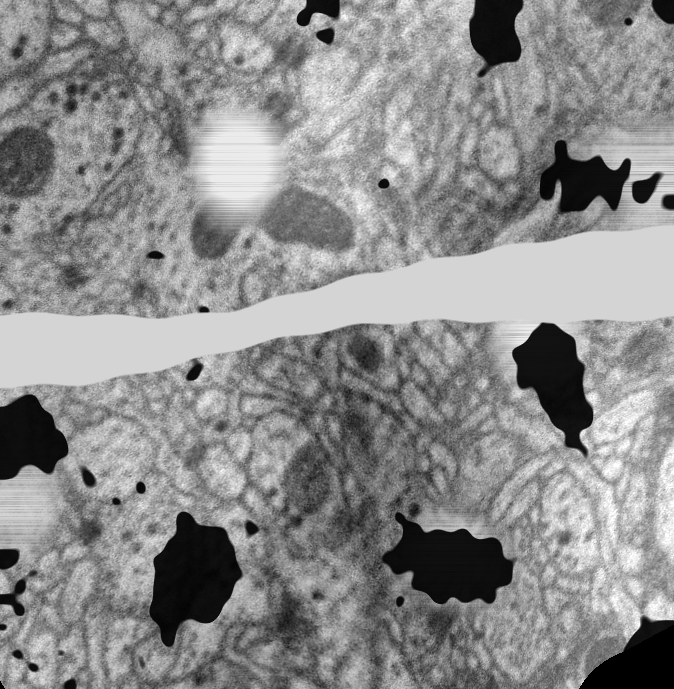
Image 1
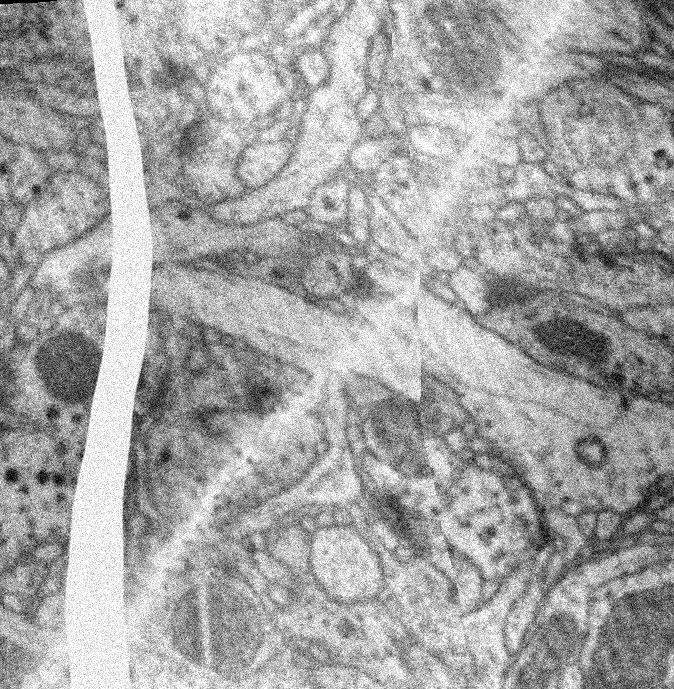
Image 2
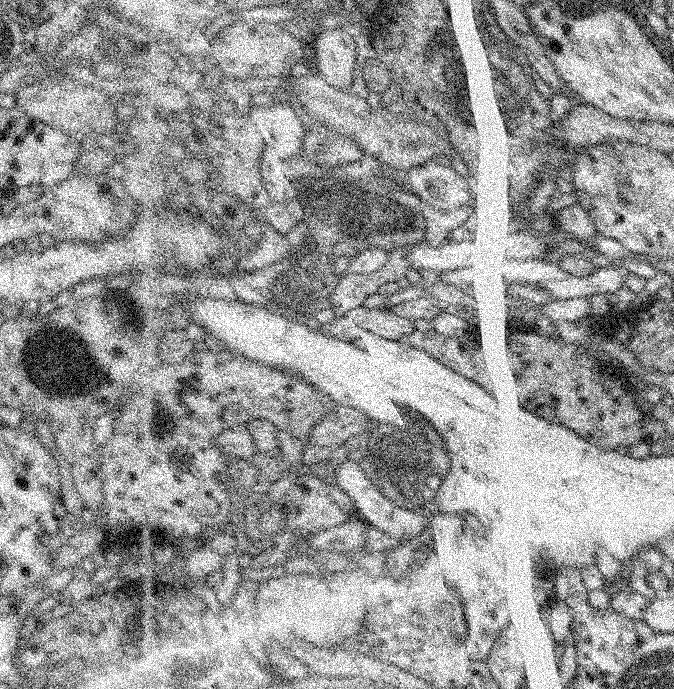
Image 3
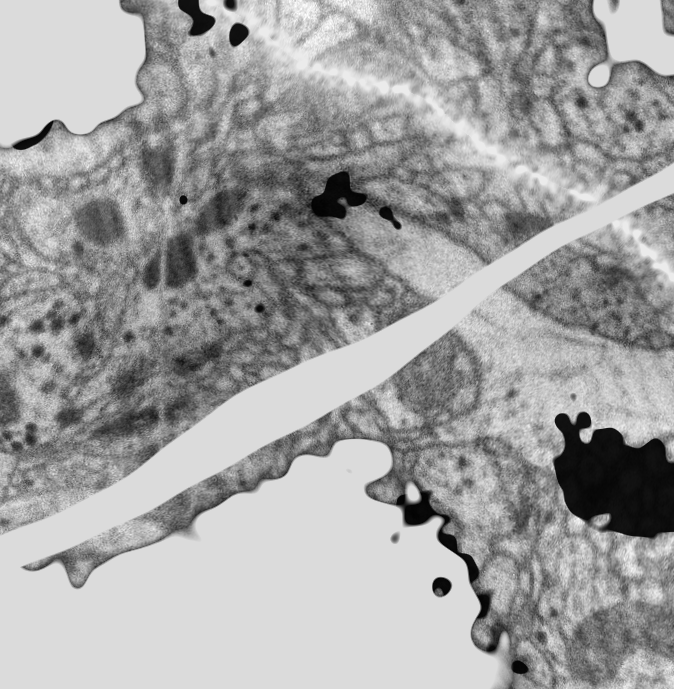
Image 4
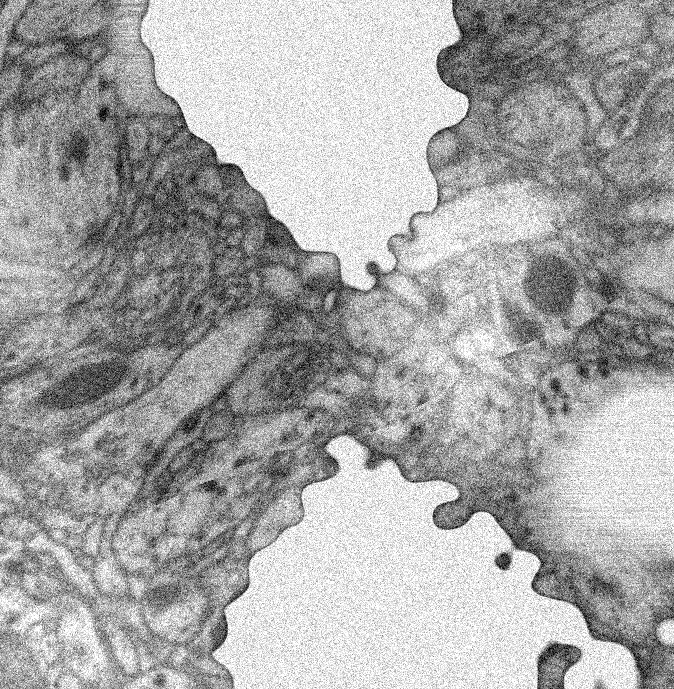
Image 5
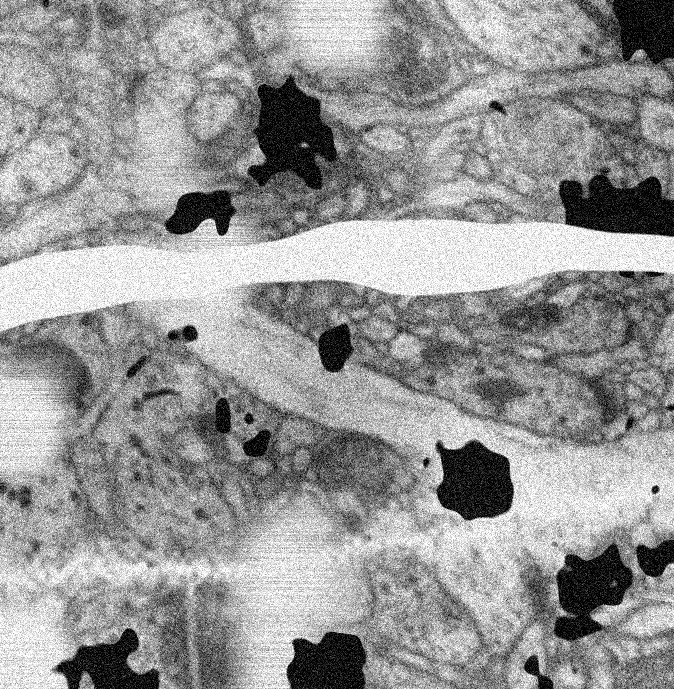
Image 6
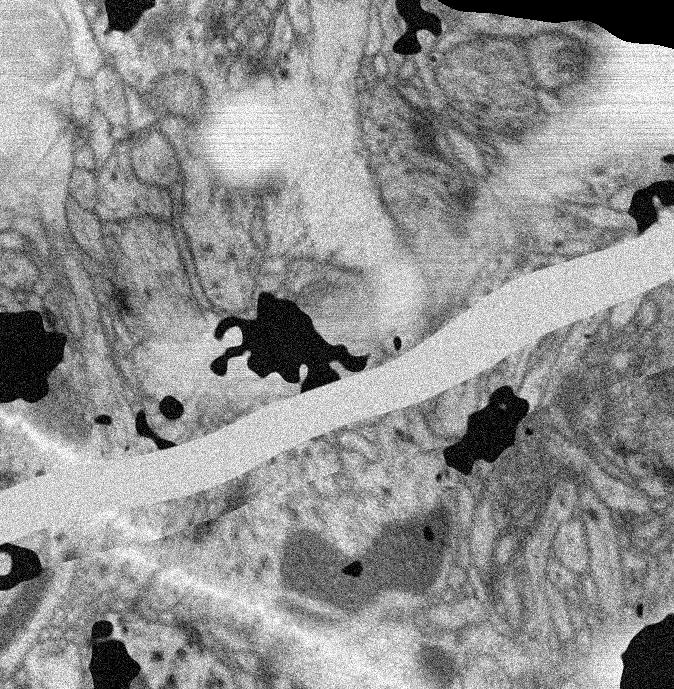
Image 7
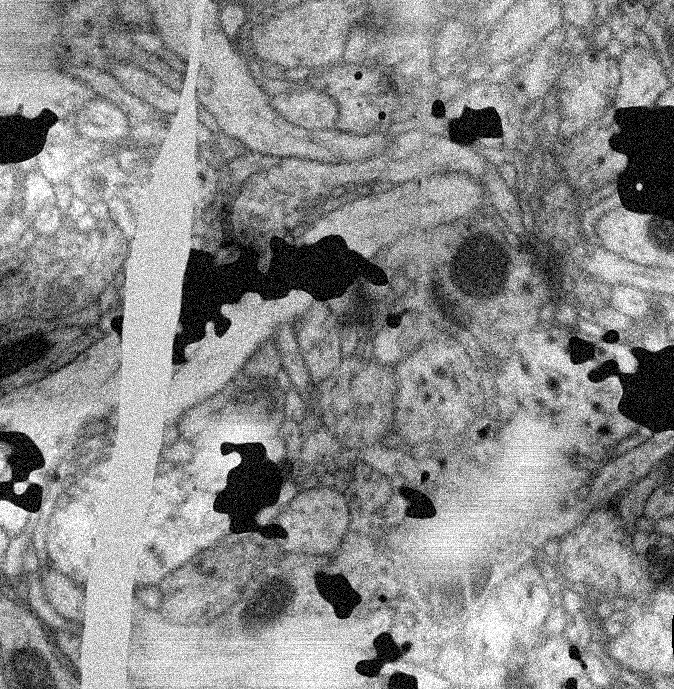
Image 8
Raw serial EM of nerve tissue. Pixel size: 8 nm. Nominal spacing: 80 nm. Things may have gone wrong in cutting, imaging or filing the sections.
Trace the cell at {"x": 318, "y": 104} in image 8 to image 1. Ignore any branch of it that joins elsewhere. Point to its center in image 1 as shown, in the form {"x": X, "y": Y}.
{"x": 498, "y": 158}

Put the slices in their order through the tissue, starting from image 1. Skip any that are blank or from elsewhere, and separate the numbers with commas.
1, 7, 4, 3, 6, 2, 8, 5

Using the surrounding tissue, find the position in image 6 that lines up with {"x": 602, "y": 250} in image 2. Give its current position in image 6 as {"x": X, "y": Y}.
{"x": 548, "y": 303}

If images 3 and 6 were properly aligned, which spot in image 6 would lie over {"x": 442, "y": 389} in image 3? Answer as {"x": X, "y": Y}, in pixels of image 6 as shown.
{"x": 405, "y": 412}

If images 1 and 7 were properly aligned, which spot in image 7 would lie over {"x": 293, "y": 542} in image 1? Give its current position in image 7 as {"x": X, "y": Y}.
{"x": 287, "y": 270}

